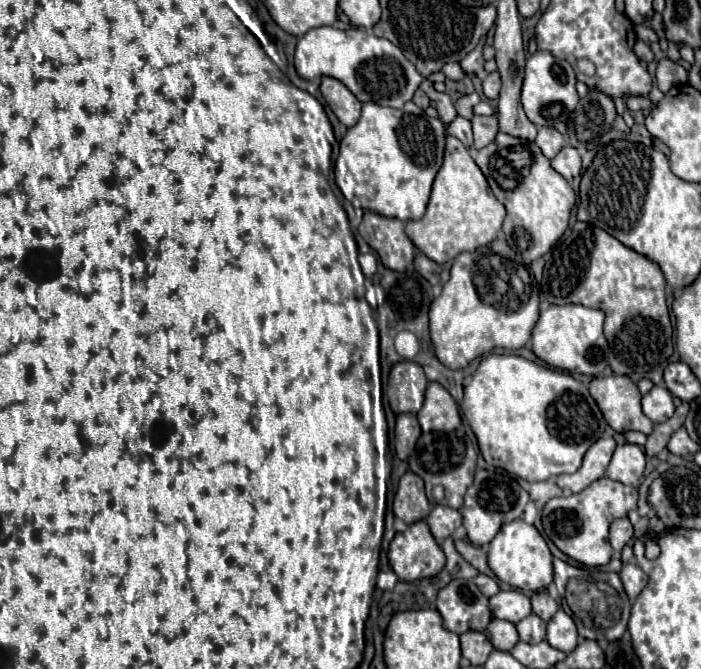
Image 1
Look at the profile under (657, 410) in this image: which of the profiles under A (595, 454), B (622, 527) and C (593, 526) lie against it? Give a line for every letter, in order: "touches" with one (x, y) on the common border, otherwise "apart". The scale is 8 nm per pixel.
A: apart
B: apart
C: apart

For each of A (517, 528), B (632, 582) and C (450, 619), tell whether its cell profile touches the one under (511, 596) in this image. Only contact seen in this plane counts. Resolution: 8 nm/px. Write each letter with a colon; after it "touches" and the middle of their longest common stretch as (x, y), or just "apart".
A: touches (517, 589)
B: apart
C: touches (489, 609)

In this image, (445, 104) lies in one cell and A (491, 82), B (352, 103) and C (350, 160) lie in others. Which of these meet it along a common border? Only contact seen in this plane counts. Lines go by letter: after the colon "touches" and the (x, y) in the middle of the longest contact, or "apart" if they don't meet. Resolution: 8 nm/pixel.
A: apart
B: apart
C: touches (442, 122)

